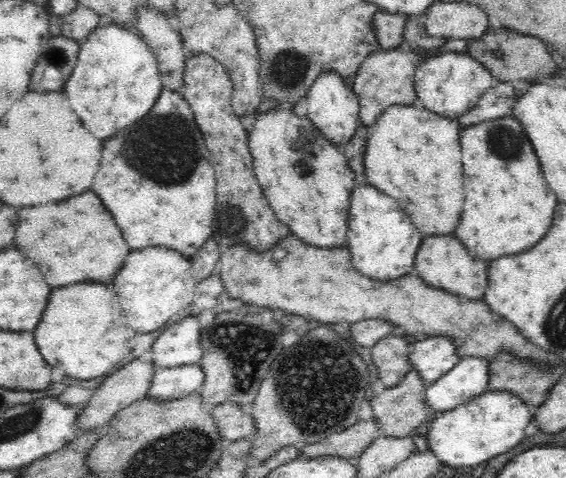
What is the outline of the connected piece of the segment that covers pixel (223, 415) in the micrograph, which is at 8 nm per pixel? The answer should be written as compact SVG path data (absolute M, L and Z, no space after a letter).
M226 401L211 411L215 424L219 428L219 436L225 444L238 439L251 438L255 432L255 419L247 415L239 403Z

